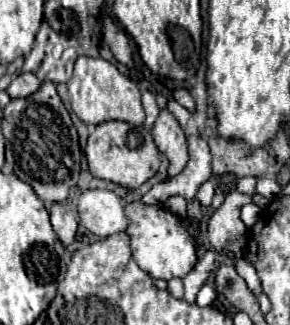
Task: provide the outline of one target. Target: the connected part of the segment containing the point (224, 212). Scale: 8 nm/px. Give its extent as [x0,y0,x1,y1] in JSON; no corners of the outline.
[208,190,252,258]

